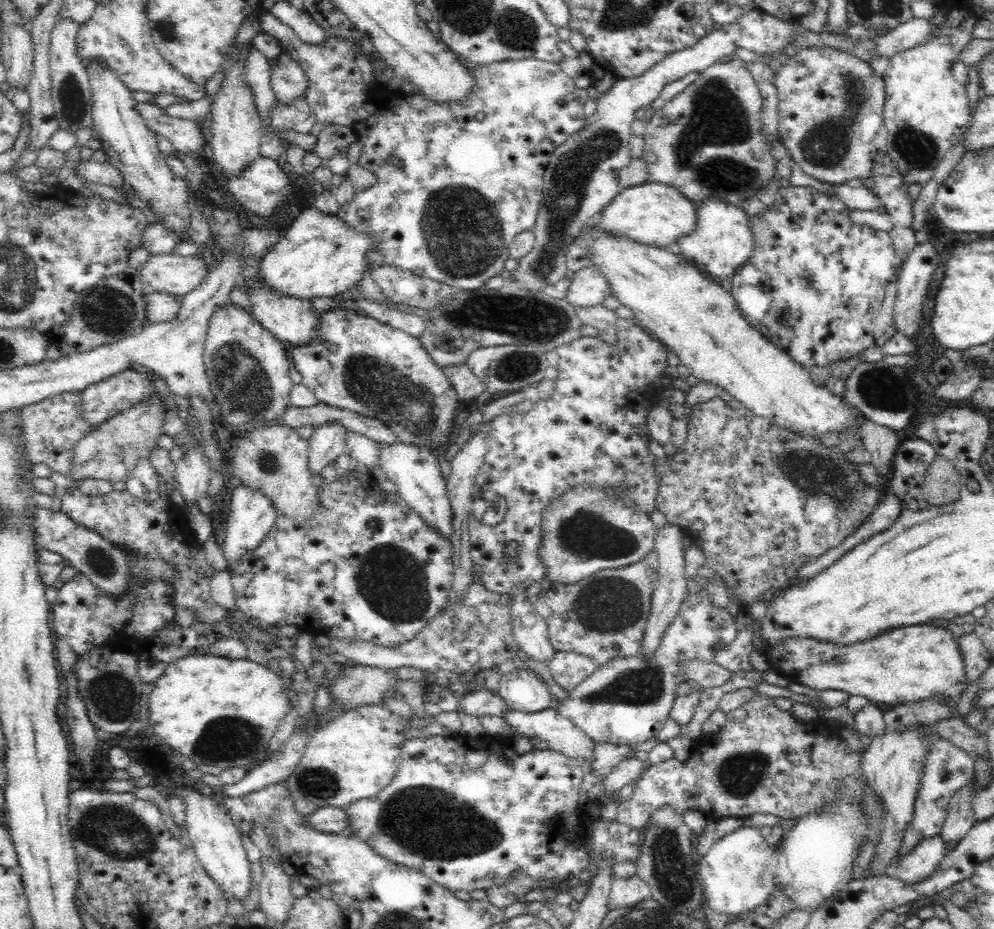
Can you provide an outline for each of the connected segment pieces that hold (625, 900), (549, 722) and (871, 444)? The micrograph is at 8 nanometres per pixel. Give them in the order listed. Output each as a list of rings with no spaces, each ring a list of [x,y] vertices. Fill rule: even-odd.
[[[637,875],[627,878],[615,877],[607,911],[636,905],[648,898],[651,898],[650,888]]]
[[[552,708],[535,713],[510,709],[502,717],[523,736],[542,739],[550,750],[561,752],[578,762],[582,759],[591,762],[593,759],[594,741]]]
[[[866,419],[862,424],[860,435],[862,435],[863,446],[872,455],[870,464],[872,464],[878,476],[881,477],[876,489],[878,489],[880,502],[882,502],[890,492],[889,482],[893,471],[893,460],[901,442],[890,428],[877,426]]]

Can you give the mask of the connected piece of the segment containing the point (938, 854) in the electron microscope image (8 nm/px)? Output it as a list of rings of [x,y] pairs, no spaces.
[[[941,833],[934,834],[914,847],[905,857],[892,874],[895,878],[906,884],[915,884],[931,876],[945,859],[946,841]]]

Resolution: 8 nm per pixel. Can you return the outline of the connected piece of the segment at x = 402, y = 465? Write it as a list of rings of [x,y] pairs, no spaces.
[[[402,443],[394,446],[381,445],[381,448],[380,467],[387,474],[387,479],[396,484],[397,495],[437,536],[446,538],[451,544],[454,536],[454,513],[436,456],[426,445]]]

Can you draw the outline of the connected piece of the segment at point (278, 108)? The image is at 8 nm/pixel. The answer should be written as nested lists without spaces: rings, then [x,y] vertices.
[[[302,98],[296,99],[289,105],[277,102],[269,117],[271,128],[291,128],[306,135],[316,122],[308,103]]]

